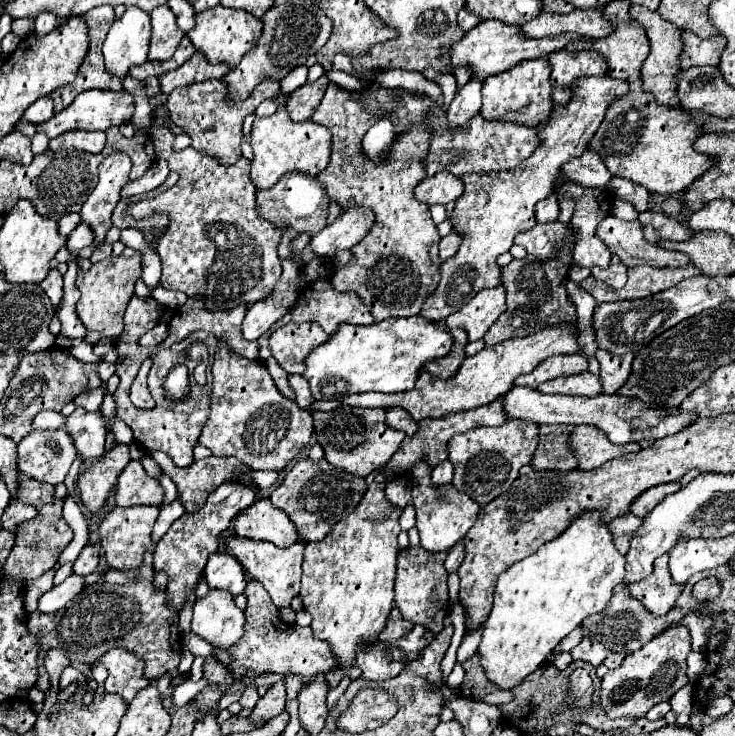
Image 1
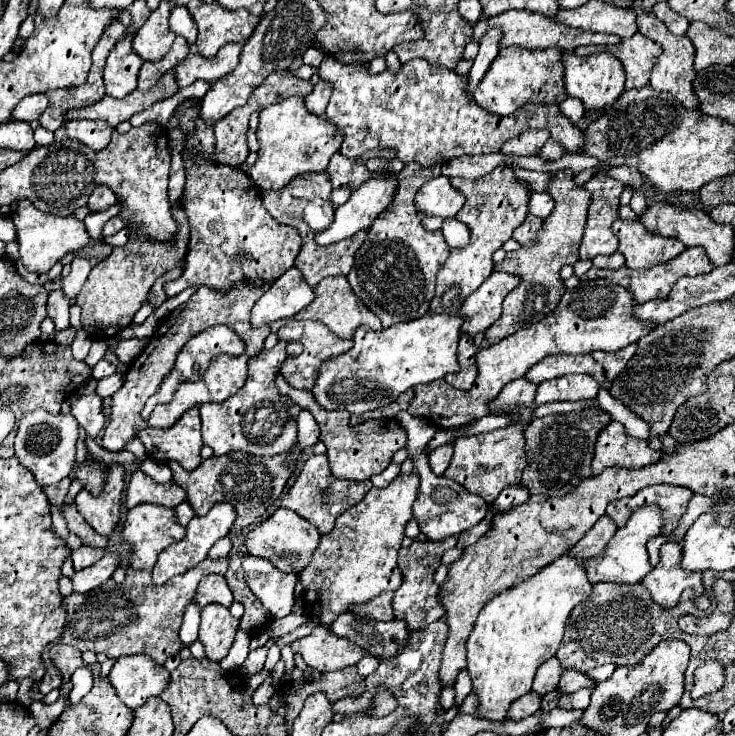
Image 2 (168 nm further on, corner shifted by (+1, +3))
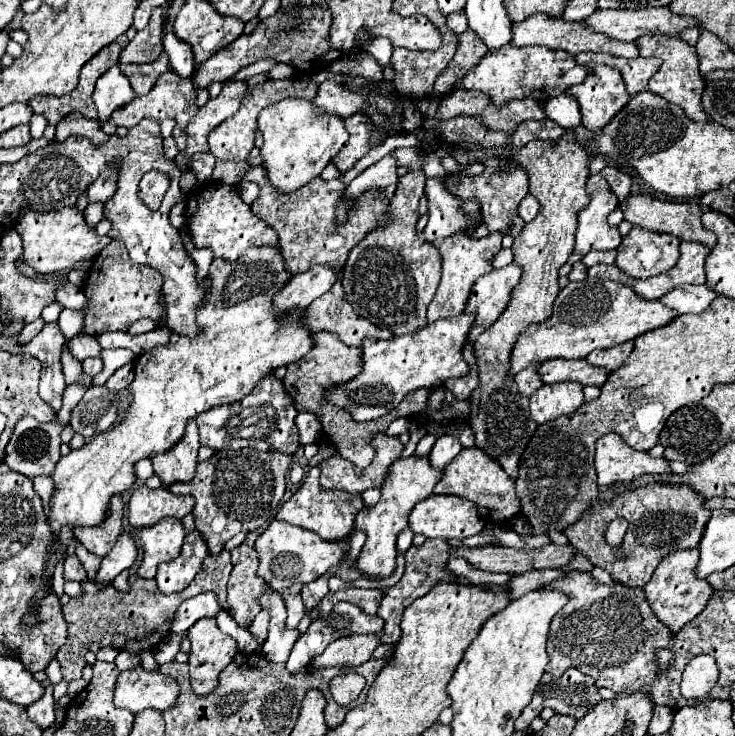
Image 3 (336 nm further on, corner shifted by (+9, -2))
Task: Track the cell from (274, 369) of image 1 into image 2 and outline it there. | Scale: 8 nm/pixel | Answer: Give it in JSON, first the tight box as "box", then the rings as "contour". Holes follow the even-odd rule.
{"box":[276,372,406,480],"contour":[[[282,372],[276,374],[278,390],[286,394],[292,402],[296,402],[300,408],[306,408],[312,412],[320,426],[320,440],[326,444],[328,460],[332,474],[336,478],[346,478],[346,480],[368,480],[374,474],[380,474],[392,460],[394,452],[406,446],[406,432],[402,426],[398,426],[396,420],[364,420],[358,426],[350,426],[350,412],[348,410],[322,410],[318,402],[314,402],[312,392],[308,390],[298,390],[290,386],[284,378]]]}

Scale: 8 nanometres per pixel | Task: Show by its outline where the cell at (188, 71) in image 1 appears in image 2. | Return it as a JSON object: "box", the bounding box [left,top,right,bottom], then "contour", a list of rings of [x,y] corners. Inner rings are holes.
{"box":[172,44,244,88],"contour":[[[226,44],[214,58],[204,58],[202,54],[186,56],[172,72],[178,88],[186,88],[196,80],[216,82],[218,78],[232,72],[238,64],[240,50],[244,44]]]}

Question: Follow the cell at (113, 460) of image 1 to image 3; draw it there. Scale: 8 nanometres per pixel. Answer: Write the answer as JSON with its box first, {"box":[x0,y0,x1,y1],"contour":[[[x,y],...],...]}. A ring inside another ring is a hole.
{"box":[74,497,124,557],"contour":[[[112,497],[110,519],[106,519],[106,523],[98,525],[98,527],[74,529],[74,539],[80,541],[90,553],[94,553],[98,557],[106,557],[122,531],[122,517],[124,517],[122,497]]]}

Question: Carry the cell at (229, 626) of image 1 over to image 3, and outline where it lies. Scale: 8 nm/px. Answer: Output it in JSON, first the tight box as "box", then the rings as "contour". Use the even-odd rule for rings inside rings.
{"box":[188,617,236,695],"contour":[[[214,617],[200,619],[188,631],[192,641],[190,649],[190,683],[196,695],[210,695],[218,685],[222,669],[236,655],[236,641],[222,633]]]}

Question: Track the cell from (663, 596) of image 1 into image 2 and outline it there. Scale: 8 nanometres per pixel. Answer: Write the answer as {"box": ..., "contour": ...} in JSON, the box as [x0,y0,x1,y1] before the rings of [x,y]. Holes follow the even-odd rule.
{"box":[642,542,710,610],"contour":[[[668,542],[660,548],[658,564],[642,578],[642,586],[650,592],[654,602],[662,608],[674,608],[680,600],[684,588],[696,590],[696,606],[708,610],[710,600],[702,594],[702,574],[688,572],[680,568],[682,546],[678,542]]]}

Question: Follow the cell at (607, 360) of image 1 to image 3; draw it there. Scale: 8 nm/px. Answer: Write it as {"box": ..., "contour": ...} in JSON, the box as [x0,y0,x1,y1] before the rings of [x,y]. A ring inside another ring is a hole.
{"box":[586,341,634,371],"contour":[[[628,341],[618,347],[610,347],[610,349],[594,349],[586,359],[596,367],[606,367],[608,371],[616,371],[626,361],[626,357],[632,353],[632,347],[634,343]]]}

